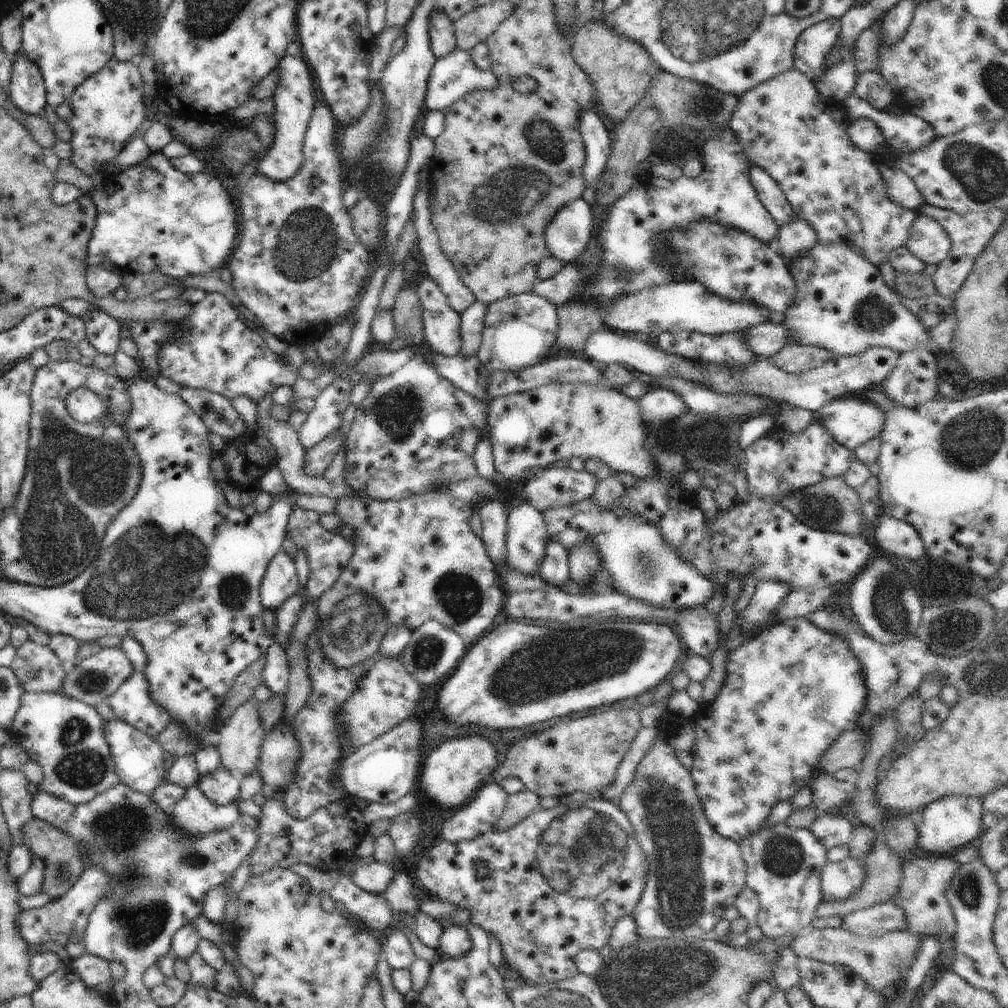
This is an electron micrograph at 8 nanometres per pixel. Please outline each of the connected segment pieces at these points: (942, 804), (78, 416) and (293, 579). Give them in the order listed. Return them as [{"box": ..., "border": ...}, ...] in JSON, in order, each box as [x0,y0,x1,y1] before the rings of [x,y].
[{"box":[914,795,985,855],"border":[[[962,795],[945,796],[914,813],[918,833],[917,851],[932,855],[951,855],[962,846],[974,844],[985,832],[982,827],[983,800]]]},{"box":[65,387,111,423],"border":[[[86,387],[74,389],[65,398],[68,414],[79,423],[93,422],[111,411],[95,392]]]},{"box":[259,550,299,612],"border":[[[281,550],[270,561],[261,580],[259,593],[266,611],[276,612],[299,589],[295,561]]]}]

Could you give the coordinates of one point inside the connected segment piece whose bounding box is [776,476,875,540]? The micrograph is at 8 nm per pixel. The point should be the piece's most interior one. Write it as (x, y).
(831, 505)

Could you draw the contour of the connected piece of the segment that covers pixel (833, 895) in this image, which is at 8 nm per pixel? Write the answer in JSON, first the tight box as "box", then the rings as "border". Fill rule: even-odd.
{"box":[821,857,865,900],"border":[[[846,857],[837,863],[826,863],[821,872],[823,900],[842,900],[857,891],[865,877],[864,859]]]}

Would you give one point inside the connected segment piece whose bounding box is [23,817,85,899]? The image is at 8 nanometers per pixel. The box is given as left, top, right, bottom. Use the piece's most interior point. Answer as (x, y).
(62, 854)

